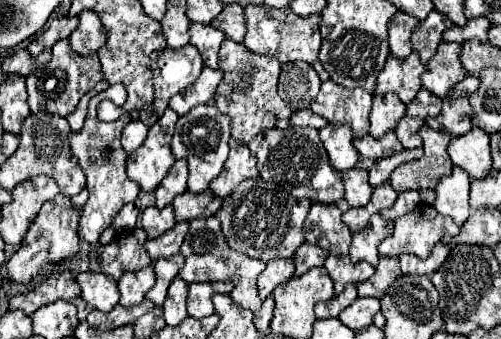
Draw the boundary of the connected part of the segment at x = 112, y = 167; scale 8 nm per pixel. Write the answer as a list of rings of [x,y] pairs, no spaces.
[[[111,85],[107,91],[97,93],[91,99],[91,103],[89,103],[89,113],[87,113],[83,129],[79,133],[71,133],[69,135],[71,151],[79,159],[79,165],[83,169],[85,177],[87,177],[89,201],[83,207],[83,215],[81,215],[81,223],[79,223],[79,237],[85,239],[85,241],[89,241],[89,243],[97,243],[99,235],[105,231],[105,227],[111,225],[111,221],[115,219],[115,215],[119,213],[119,209],[125,203],[137,199],[137,195],[141,191],[141,187],[137,187],[137,183],[133,183],[133,181],[127,179],[127,171],[125,171],[127,153],[123,151],[121,141],[119,141],[121,139],[121,131],[131,121],[131,117],[129,117],[127,111],[123,111],[123,115],[117,121],[113,121],[113,123],[99,121],[99,117],[97,117],[97,105],[103,99],[109,99],[115,105],[123,107],[125,99],[127,99],[127,91],[125,91],[123,85]]]

